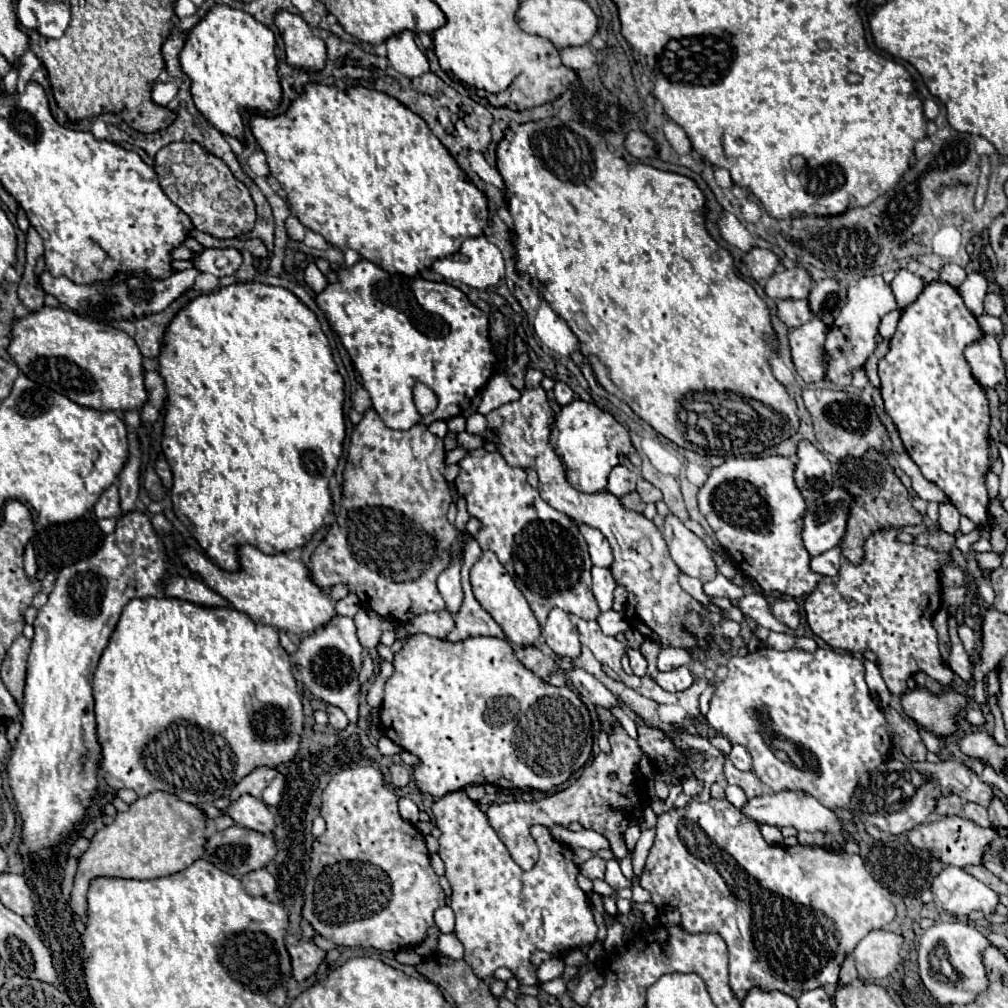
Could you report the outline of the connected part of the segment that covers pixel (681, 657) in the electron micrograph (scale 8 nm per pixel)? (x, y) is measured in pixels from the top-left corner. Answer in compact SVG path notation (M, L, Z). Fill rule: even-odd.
M660 649L658 659L656 659L656 669L672 671L672 669L678 669L688 663L692 663L692 657L686 649Z

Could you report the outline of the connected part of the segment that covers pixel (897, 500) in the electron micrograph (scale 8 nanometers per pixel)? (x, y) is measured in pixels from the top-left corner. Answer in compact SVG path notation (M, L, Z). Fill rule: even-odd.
M868 449L860 461L856 457L848 457L840 461L842 467L836 471L836 487L844 487L848 495L852 497L850 513L848 513L848 523L846 523L846 533L840 541L842 555L850 563L860 563L862 559L862 545L864 541L880 527L904 527L904 525L920 525L922 517L920 513L912 507L910 495L898 475L894 473L888 457L884 453L876 453L876 449Z

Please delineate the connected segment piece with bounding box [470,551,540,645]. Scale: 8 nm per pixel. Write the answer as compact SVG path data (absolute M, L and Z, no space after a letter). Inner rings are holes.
M484 551L482 557L472 565L470 569L470 583L476 601L492 615L492 619L502 627L506 639L514 645L532 645L534 639L540 635L540 625L534 617L534 613L528 607L528 601L508 575L508 571L502 567L502 563L496 559L492 551Z

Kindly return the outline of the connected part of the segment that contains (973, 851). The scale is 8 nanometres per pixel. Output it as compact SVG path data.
M942 817L938 821L914 827L908 833L908 839L912 841L912 845L916 845L916 849L930 851L932 857L940 859L942 863L966 867L966 865L980 865L982 851L994 839L994 835L996 835L996 829L992 829L992 827L982 829L964 817Z

